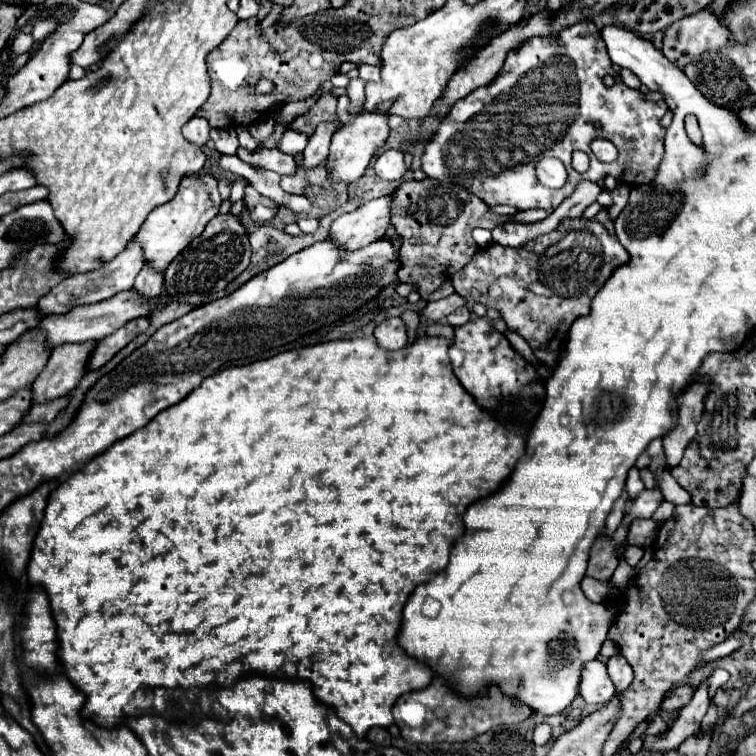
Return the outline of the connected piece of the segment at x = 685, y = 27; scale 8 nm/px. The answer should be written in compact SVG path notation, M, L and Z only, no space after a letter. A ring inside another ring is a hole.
M700 9L688 17L682 17L680 21L674 21L666 31L664 31L664 39L662 39L662 53L680 69L684 69L684 65L692 63L694 57L700 57L706 51L718 51L720 47L724 47L724 43L728 43L728 29L722 27L722 19L712 11L712 9Z

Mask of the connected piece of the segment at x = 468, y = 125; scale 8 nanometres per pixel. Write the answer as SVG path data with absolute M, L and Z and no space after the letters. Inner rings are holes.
M592 21L570 25L556 37L530 37L508 53L502 69L490 85L484 85L454 103L450 115L440 123L440 129L424 147L424 173L430 179L460 183L490 207L514 205L520 211L558 207L584 179L600 183L608 175L614 175L620 183L628 183L632 187L654 183L664 151L664 127L660 125L660 117L664 117L668 105L664 105L664 101L646 101L640 91L626 87L622 79L616 79L612 87L604 87L602 77L612 73L614 69L604 49L604 41L600 41L600 31ZM594 121L600 121L602 127L596 129ZM596 137L604 137L616 145L618 159L614 163L602 163L594 157L590 141ZM576 149L588 153L590 157L590 169L586 173L576 173L570 165L572 153ZM542 155L558 157L566 165L568 181L562 189L542 187L534 177L534 163Z

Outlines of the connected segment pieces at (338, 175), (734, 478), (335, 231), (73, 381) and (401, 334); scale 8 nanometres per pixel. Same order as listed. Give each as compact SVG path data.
M380 105L376 113L366 113L362 111L352 123L342 125L330 145L330 155L328 155L328 167L330 167L330 179L332 181L344 181L344 183L354 183L364 175L368 169L370 161L376 157L378 149L384 147L388 135L390 135L390 125L388 125L388 105Z
M696 443L688 445L682 461L678 467L674 467L672 471L672 477L680 483L680 487L684 487L690 497L692 497L692 503L694 505L700 505L700 507L710 507L710 509L716 509L716 507L726 507L730 503L736 501L736 495L740 493L742 489L742 479L744 479L744 473L746 473L746 467L736 461L734 465L730 467L724 467L722 471L716 471L714 467L708 465L708 461L704 461L700 457L700 449Z
M386 195L360 205L352 213L340 215L332 223L330 241L336 241L336 245L354 251L384 237L390 227L390 203L392 197Z
M94 341L86 343L66 343L58 345L46 369L34 379L34 403L46 403L50 399L62 397L64 393L70 393L84 373L84 361L88 361L88 353L92 353Z
M390 317L386 321L382 321L376 331L374 331L374 337L378 341L380 347L384 349L400 349L408 343L408 337L406 337L406 327L404 327L404 321L400 317Z

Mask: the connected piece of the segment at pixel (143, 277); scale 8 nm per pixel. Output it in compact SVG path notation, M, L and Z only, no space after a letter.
M144 265L144 269L136 277L134 289L148 299L162 295L164 293L164 273L158 269L152 269L150 265Z

